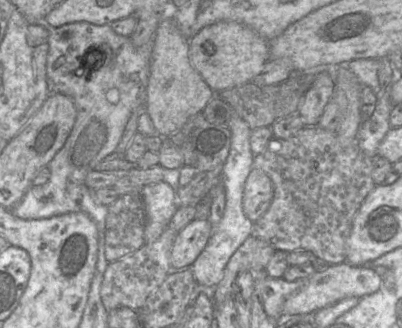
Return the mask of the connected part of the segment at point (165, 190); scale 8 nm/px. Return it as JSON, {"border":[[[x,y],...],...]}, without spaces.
{"border":[[[165,181],[145,185],[141,197],[146,210],[145,244],[154,242],[177,211],[176,193]]]}

